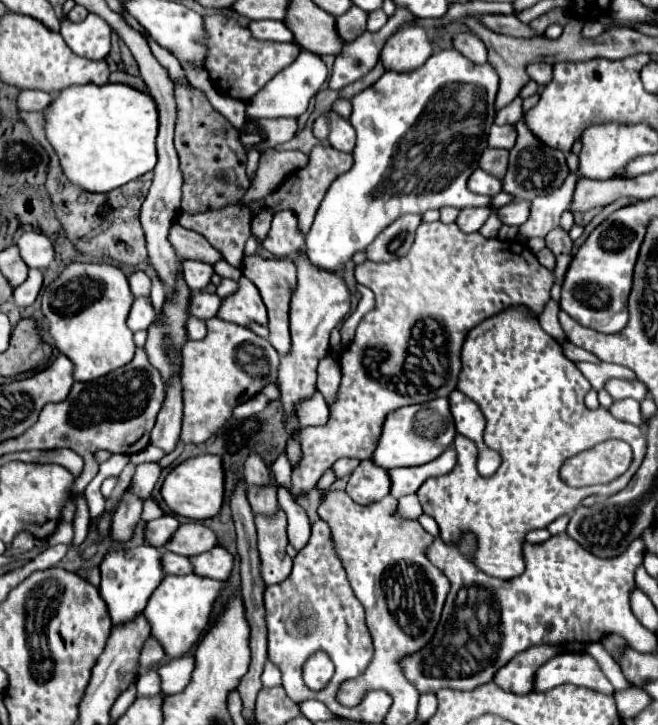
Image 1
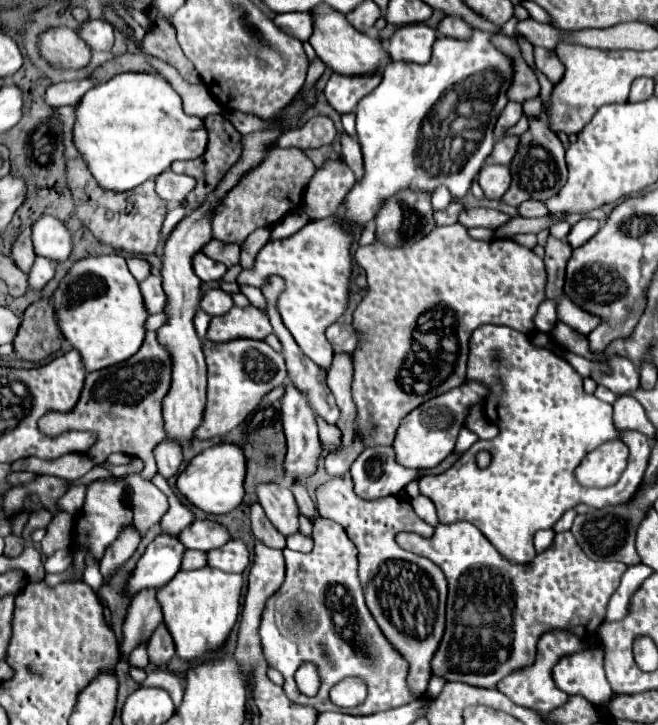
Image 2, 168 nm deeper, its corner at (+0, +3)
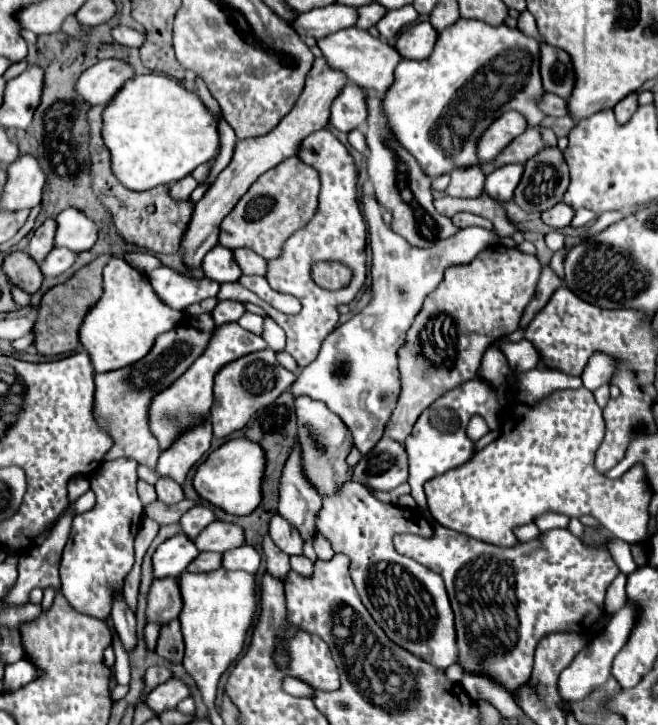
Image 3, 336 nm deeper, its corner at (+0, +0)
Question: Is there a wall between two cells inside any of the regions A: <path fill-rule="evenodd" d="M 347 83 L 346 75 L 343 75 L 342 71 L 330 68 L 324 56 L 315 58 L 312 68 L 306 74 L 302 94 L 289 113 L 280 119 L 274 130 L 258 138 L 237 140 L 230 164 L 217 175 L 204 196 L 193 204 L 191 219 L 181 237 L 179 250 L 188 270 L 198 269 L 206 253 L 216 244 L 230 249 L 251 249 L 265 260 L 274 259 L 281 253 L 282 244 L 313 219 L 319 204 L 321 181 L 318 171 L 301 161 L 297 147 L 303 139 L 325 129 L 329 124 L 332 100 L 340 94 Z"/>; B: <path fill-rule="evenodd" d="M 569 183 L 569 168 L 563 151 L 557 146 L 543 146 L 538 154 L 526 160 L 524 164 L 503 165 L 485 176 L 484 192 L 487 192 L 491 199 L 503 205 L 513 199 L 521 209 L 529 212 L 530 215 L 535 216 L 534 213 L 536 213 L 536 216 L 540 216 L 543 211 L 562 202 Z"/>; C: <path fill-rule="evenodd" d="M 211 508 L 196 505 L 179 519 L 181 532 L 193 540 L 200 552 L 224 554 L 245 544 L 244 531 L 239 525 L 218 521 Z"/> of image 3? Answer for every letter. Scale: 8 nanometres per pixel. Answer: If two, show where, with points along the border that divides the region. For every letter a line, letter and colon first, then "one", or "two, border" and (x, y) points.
A: two, border (297, 153), (291, 154), (266, 170), (245, 191), (220, 221), (217, 239), (219, 243)
B: two, border (523, 164), (519, 181), (513, 190), (513, 198)
C: two, border (216, 520), (210, 522), (192, 539)

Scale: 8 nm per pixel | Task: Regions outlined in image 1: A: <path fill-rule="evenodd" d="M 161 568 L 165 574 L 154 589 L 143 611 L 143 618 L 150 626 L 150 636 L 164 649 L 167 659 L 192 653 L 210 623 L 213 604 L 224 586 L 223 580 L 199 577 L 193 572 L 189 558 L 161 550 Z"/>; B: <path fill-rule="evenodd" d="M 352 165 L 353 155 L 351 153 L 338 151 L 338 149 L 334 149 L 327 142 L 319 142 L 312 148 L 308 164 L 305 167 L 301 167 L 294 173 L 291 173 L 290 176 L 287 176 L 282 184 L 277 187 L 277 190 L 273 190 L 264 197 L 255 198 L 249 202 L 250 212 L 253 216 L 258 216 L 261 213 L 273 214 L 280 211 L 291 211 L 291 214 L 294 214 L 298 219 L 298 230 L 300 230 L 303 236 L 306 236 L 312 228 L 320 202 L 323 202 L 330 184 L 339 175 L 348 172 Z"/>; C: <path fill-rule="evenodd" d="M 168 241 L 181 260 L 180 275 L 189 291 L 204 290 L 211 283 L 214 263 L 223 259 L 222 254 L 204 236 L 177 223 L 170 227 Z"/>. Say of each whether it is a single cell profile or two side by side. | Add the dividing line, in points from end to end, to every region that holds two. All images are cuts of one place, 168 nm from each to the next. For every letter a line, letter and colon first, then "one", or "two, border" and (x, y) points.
A: two, border (192, 572), (180, 575), (165, 575)
B: one
C: two, border (181, 260), (194, 259), (209, 263), (212, 266)

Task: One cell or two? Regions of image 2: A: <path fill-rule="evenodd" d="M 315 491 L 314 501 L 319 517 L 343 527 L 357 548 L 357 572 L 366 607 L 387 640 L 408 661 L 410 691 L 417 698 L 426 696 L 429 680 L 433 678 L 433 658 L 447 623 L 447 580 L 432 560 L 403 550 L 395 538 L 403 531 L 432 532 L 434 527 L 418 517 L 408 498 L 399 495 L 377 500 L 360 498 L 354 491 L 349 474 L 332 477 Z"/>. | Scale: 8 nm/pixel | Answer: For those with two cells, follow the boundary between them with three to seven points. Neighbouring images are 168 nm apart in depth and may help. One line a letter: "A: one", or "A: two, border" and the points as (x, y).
A: one

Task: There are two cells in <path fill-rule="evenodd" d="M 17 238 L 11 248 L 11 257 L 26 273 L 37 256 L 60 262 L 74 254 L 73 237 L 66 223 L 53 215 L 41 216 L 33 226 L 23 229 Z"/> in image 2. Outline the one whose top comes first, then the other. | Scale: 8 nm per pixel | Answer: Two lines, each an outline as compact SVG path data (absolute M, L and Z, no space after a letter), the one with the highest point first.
M53 215L41 216L33 224L33 246L37 256L66 261L72 254L73 237L66 223Z
M26 227L20 232L15 244L11 248L11 257L14 263L26 273L32 268L37 254L35 254L33 246L33 227Z

